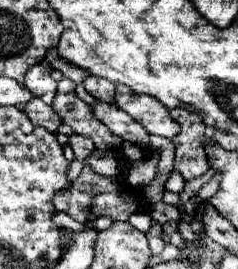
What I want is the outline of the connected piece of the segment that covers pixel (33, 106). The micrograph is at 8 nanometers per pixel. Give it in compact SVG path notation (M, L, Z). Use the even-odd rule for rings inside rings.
M32 97L32 99L22 107L22 111L30 117L30 121L32 121L34 125L44 127L44 129L48 129L50 133L56 133L56 129L58 129L58 125L60 125L60 119L58 119L58 115L52 111L50 105L42 103L42 99Z

